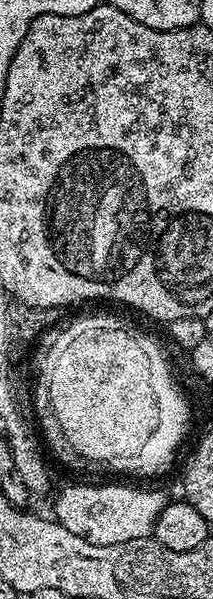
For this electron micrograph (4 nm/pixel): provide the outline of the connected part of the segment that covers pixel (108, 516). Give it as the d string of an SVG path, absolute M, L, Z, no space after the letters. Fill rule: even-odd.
M73 484L57 496L55 519L71 534L79 534L92 544L115 546L132 540L143 540L153 535L167 497L149 488L128 488L125 484Z

